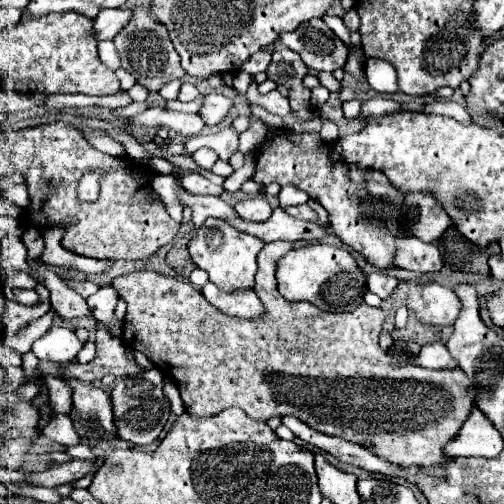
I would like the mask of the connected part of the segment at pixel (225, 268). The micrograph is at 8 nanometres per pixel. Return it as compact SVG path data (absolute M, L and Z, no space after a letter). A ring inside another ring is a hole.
M208 218L204 226L198 230L198 234L192 238L192 242L188 244L194 264L206 270L210 276L210 282L214 282L224 292L244 292L254 288L254 276L258 270L256 256L262 248L264 248L262 240L250 234L244 234L232 228L228 222L216 220L216 218Z

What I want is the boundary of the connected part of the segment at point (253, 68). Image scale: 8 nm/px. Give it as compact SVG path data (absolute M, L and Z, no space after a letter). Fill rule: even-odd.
M258 51L241 66L241 70L254 77L256 74L267 70L271 58L272 53L267 51Z

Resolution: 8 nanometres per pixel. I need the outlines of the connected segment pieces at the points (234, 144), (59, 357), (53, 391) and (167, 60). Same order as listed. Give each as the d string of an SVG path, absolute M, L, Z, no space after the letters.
M224 128L212 136L194 136L186 143L185 152L182 156L190 156L192 151L203 146L212 148L222 162L228 162L232 158L232 154L238 150L238 138L236 138L234 128Z
M56 326L56 328L50 328L40 340L34 342L32 352L40 360L64 364L64 362L74 360L82 348L84 344L76 338L76 334L70 328Z
M44 376L44 384L50 392L50 404L54 412L68 414L72 408L72 386L68 384L68 380L56 376Z
M134 8L134 16L128 22L128 26L124 30L120 30L114 38L120 60L122 60L122 68L128 70L136 82L144 88L148 88L150 92L158 92L166 82L176 80L176 78L184 78L184 68L180 66L180 56L172 46L172 40L168 36L168 30L164 24L160 24L158 20L154 20L154 16L144 10L144 8Z

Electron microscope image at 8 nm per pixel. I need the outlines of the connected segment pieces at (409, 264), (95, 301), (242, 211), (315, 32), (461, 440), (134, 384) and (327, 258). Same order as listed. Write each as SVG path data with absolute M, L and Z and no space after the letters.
M396 238L394 264L412 272L438 272L442 268L442 256L436 244L424 244L418 238Z
M102 286L94 296L88 298L88 308L92 310L94 318L106 326L116 338L122 338L122 322L114 316L114 308L118 302L118 292L112 286Z
M248 198L248 200L240 200L234 210L238 212L240 218L248 220L248 222L264 222L270 218L272 208L264 198Z
M310 20L292 32L280 34L280 42L298 52L310 70L334 72L342 68L348 58L344 42L324 24L324 20Z
M474 408L458 436L444 448L446 456L482 456L482 458L496 458L502 450L502 436L494 428L494 424Z
M142 372L136 376L122 378L112 390L112 404L114 404L114 418L118 426L118 436L132 444L152 444L160 432L164 430L170 418L170 400L164 394L164 376L162 372Z
M308 244L292 250L278 262L278 290L288 300L306 300L320 310L328 312L352 312L366 292L366 276L358 268L350 252L328 244Z

